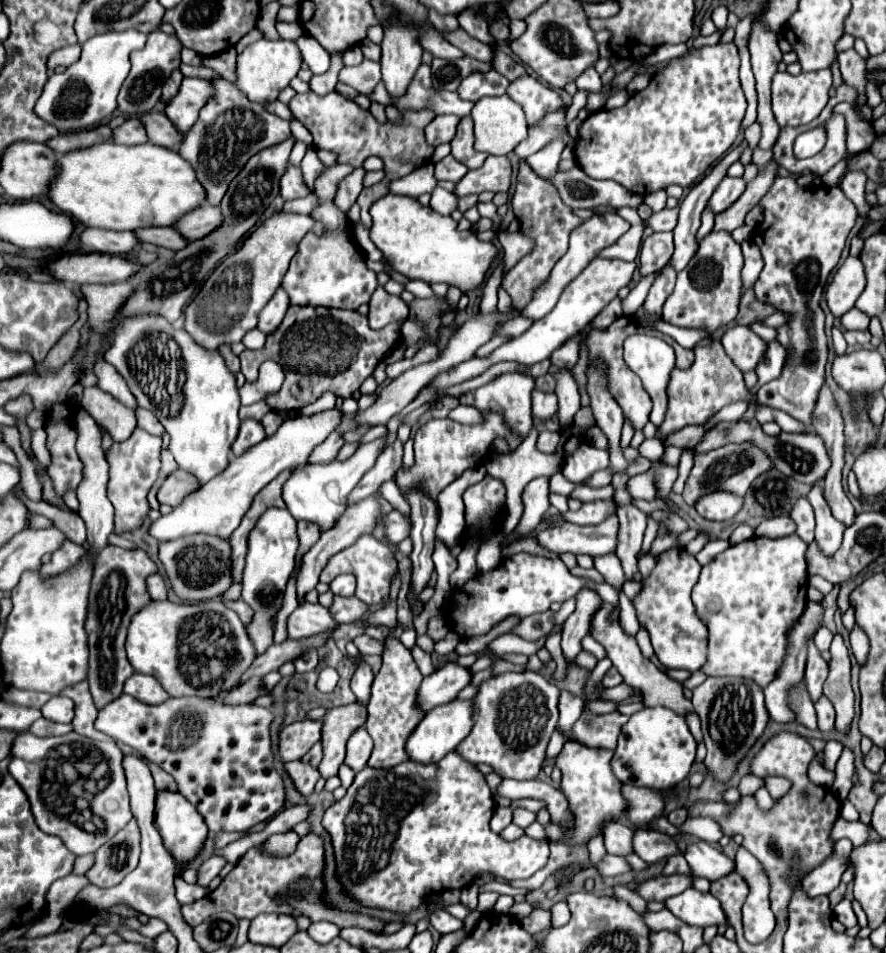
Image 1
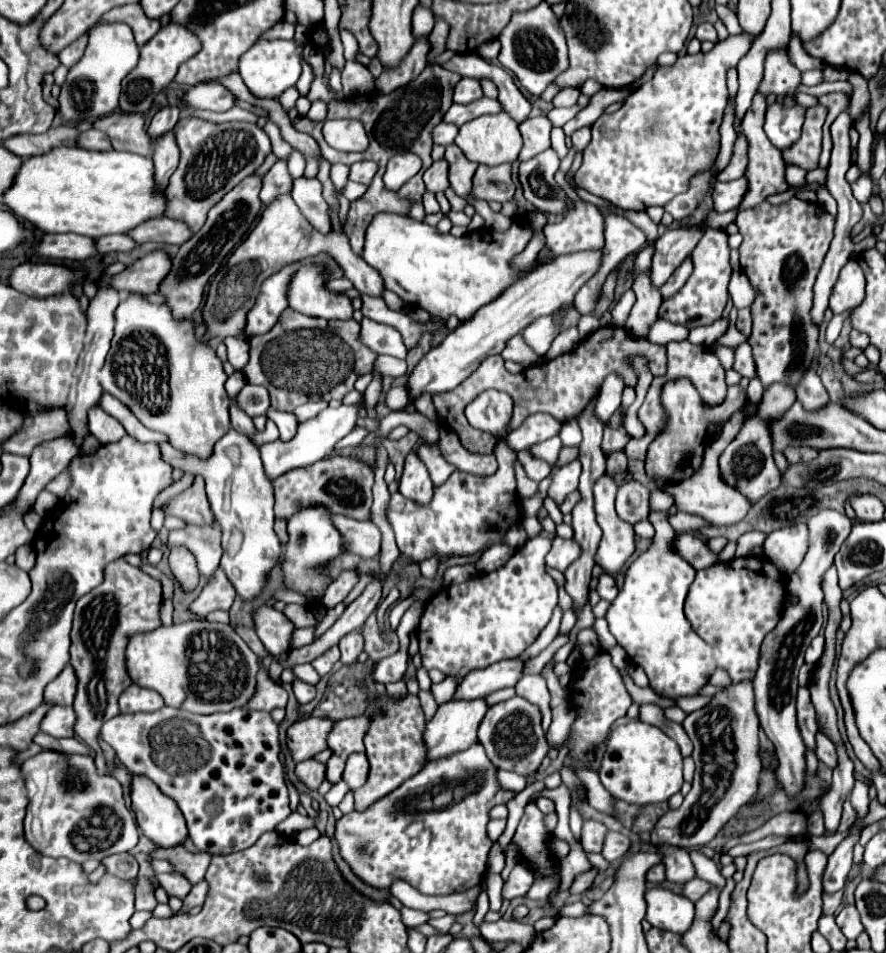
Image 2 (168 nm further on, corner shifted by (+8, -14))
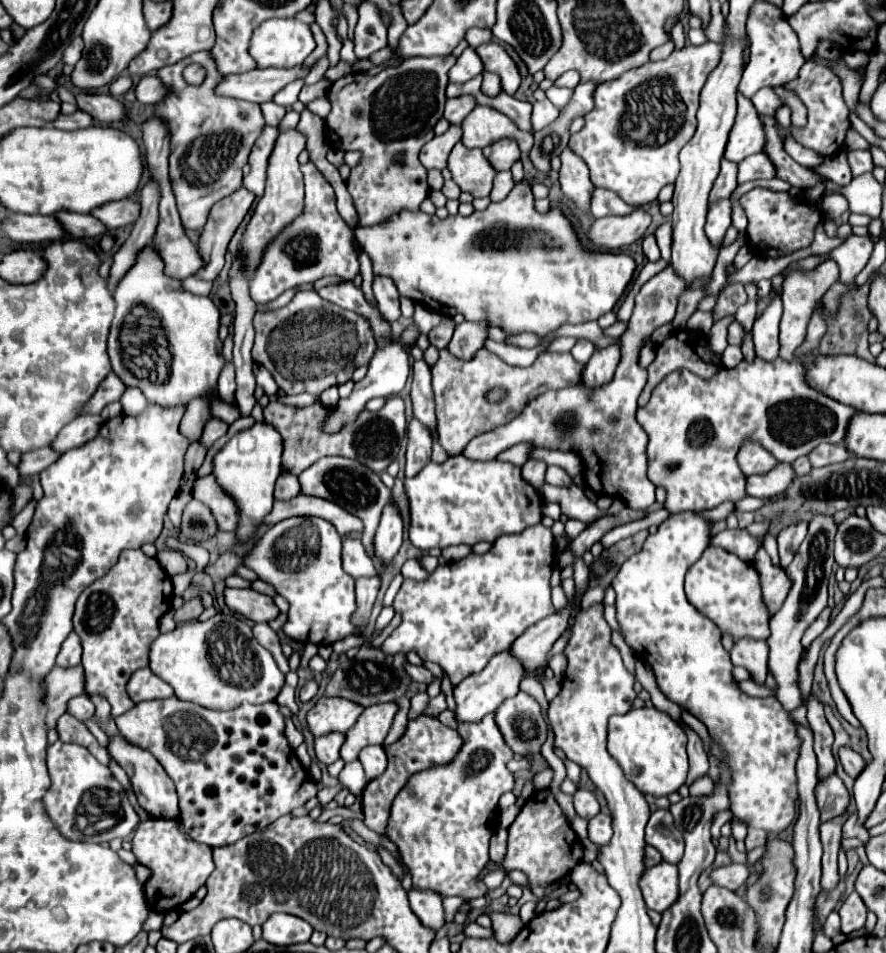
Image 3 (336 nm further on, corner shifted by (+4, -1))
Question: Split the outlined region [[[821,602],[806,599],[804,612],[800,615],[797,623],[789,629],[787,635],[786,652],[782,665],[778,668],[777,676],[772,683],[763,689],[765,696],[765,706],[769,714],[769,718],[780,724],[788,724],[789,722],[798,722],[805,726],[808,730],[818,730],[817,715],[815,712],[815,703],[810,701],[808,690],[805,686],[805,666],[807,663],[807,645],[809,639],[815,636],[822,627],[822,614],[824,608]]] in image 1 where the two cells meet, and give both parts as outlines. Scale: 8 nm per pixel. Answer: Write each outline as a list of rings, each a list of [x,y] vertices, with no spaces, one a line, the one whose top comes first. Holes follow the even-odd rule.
[[[806,599],[804,612],[800,615],[800,619],[797,623],[794,623],[793,627],[789,629],[789,635],[787,635],[786,652],[782,665],[778,668],[777,676],[772,680],[772,683],[763,689],[765,696],[765,706],[769,714],[769,718],[774,722],[780,724],[788,724],[789,722],[796,722],[796,712],[791,708],[789,702],[790,691],[794,686],[800,684],[805,679],[805,666],[807,663],[807,645],[809,639],[815,636],[818,630],[822,627],[822,614],[824,614],[824,608],[821,602],[815,602],[814,600]]]
[[[804,680],[792,688],[789,695],[789,702],[791,708],[796,712],[798,723],[805,726],[808,730],[818,730],[815,703],[810,701]]]

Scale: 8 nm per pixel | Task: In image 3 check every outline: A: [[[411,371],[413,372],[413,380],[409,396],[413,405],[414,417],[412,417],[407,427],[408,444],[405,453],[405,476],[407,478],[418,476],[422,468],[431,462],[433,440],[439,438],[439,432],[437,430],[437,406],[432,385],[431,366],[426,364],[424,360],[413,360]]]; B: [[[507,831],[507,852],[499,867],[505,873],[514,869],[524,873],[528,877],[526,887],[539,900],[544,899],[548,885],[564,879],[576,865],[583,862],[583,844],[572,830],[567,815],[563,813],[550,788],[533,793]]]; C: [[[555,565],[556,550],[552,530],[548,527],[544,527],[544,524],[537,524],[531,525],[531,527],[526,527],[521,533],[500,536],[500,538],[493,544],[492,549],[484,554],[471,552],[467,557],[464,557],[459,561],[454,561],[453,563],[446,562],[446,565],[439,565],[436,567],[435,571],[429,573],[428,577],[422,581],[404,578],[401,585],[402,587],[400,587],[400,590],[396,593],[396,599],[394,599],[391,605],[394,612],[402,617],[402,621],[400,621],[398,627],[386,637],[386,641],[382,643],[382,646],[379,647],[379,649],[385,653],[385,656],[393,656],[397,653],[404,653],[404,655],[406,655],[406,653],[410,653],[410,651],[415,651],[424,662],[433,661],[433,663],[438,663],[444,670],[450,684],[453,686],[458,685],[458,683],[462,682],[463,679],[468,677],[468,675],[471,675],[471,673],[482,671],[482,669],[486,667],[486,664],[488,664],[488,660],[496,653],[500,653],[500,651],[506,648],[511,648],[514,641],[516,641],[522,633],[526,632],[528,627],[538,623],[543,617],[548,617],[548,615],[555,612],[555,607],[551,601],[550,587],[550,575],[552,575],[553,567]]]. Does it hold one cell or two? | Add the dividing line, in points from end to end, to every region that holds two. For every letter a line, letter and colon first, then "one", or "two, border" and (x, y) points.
A: two, border (414, 417), (427, 428), (433, 439)
B: one
C: one

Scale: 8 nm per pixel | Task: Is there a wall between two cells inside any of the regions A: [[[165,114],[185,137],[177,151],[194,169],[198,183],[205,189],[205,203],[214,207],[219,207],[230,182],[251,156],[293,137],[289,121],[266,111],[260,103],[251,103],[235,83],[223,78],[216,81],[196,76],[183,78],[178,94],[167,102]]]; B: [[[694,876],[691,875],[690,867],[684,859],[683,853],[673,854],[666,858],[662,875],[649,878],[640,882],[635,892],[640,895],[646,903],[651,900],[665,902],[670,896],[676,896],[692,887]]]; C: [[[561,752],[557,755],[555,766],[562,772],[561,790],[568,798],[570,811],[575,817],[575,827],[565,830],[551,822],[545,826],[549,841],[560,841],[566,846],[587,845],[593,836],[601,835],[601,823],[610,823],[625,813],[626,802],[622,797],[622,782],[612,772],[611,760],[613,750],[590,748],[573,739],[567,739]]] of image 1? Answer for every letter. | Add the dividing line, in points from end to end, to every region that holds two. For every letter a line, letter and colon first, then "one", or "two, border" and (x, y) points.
A: two, border (215, 81), (215, 93), (199, 110), (197, 119), (189, 128), (185, 137)
B: two, border (662, 875), (669, 875), (671, 873), (690, 875)
C: one

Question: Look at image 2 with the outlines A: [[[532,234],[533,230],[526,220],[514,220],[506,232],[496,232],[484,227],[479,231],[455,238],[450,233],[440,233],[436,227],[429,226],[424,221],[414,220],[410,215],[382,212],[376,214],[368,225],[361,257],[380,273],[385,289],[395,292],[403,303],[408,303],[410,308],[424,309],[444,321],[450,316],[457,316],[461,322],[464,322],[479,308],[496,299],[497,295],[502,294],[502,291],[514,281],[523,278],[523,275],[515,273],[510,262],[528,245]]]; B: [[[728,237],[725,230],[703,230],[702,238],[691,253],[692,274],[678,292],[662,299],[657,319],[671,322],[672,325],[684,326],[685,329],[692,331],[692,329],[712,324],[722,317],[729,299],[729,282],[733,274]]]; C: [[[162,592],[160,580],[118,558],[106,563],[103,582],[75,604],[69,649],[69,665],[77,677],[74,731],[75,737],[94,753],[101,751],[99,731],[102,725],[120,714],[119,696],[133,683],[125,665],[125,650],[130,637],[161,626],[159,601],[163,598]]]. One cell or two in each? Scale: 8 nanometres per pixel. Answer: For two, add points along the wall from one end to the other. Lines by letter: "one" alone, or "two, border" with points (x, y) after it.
A: one
B: one
C: one

